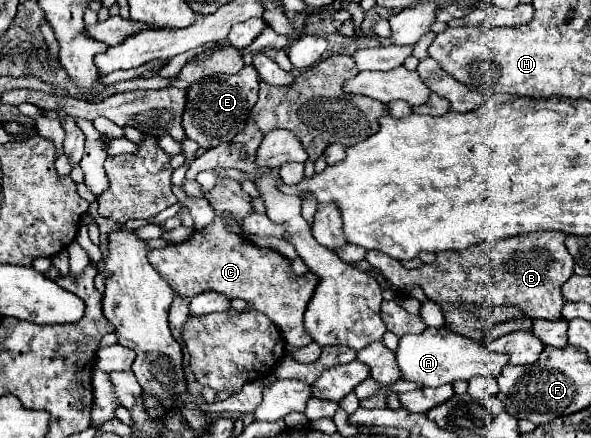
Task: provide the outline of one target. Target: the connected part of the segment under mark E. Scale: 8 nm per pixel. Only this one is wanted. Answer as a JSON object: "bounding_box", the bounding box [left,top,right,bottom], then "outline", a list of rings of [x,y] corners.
{"bounding_box":[183,66,259,150],"outline":[[[243,66],[237,74],[213,74],[201,78],[187,88],[187,106],[183,112],[183,128],[189,140],[195,140],[201,148],[209,150],[221,142],[231,142],[243,128],[257,104],[259,74],[255,66]]]}

